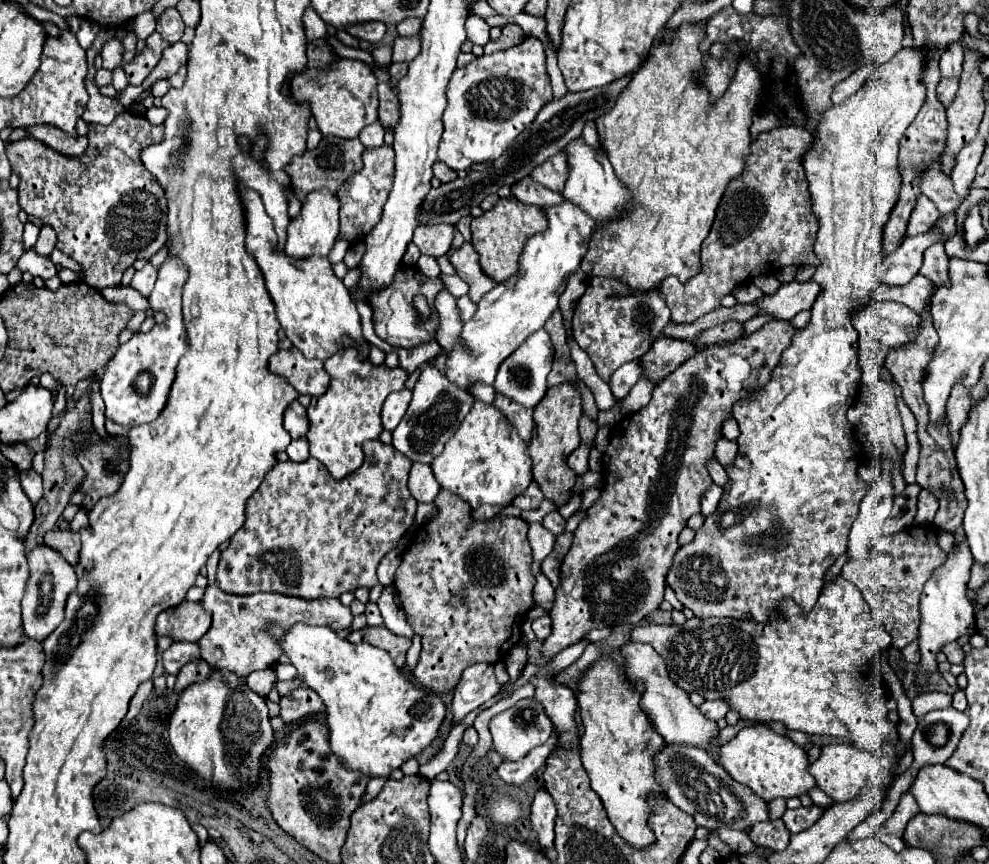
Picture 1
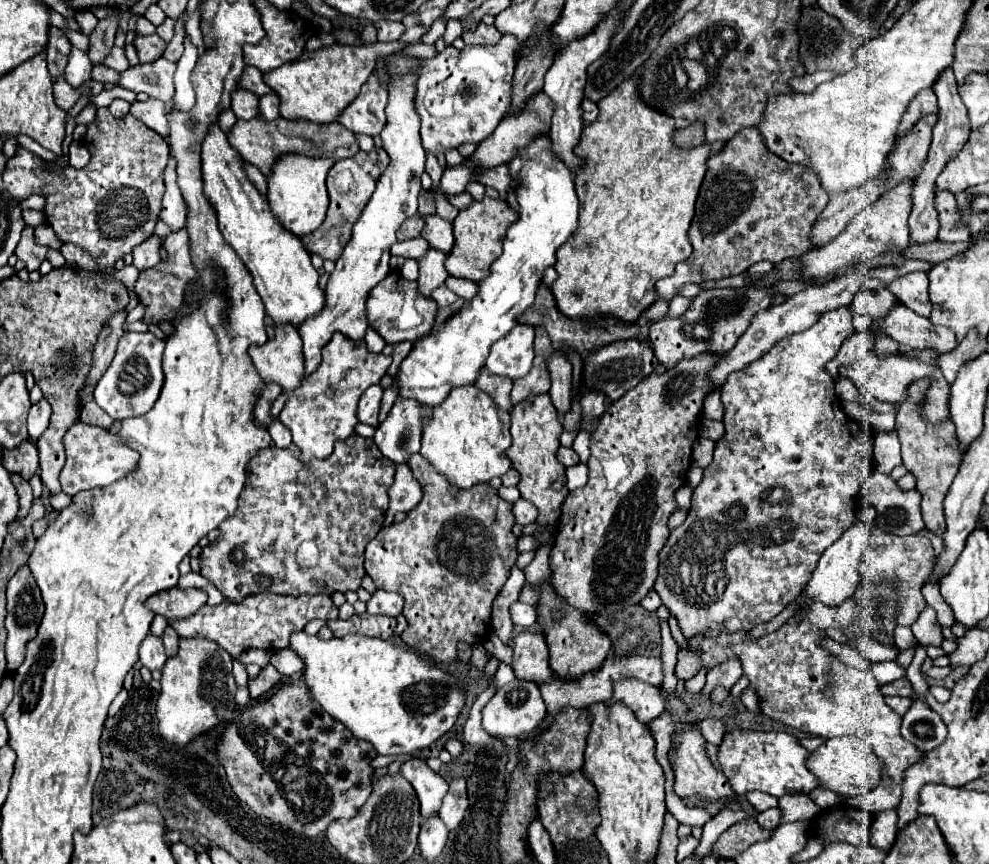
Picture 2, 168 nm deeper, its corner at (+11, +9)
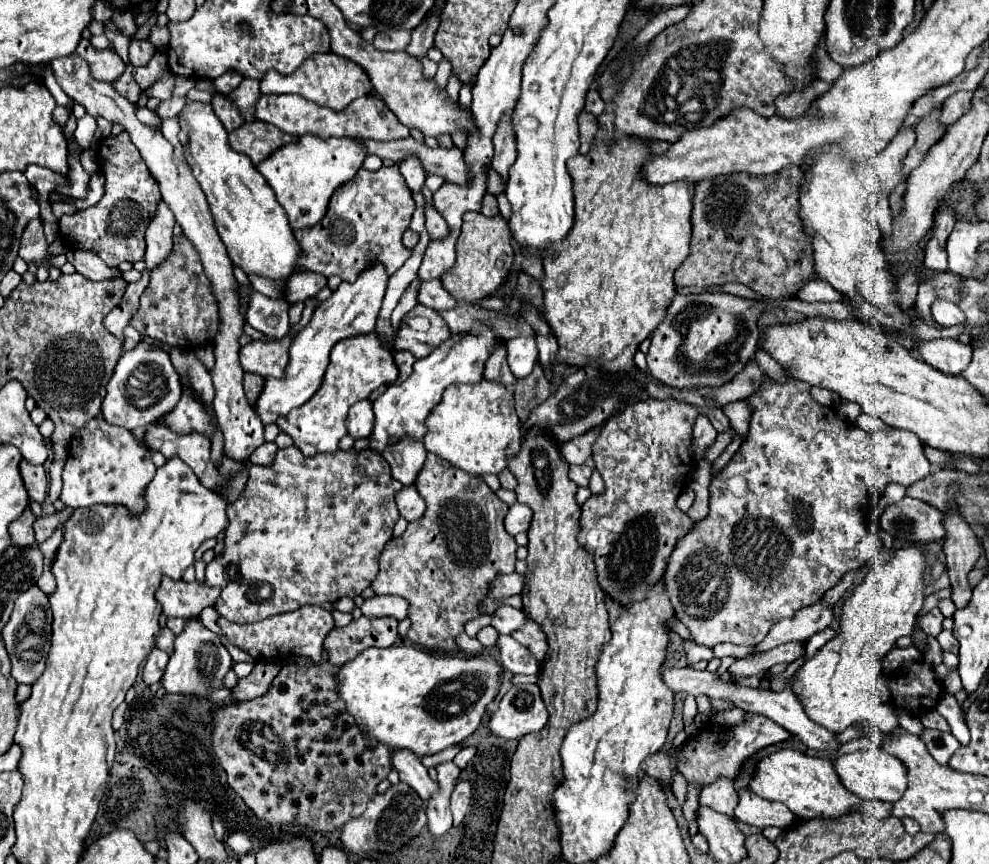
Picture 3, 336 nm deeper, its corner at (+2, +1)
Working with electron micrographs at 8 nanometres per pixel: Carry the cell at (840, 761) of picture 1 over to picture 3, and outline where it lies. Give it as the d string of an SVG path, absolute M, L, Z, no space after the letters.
M871 747L871 749L841 755L833 761L833 765L843 787L859 795L861 799L879 799L879 801L895 803L897 799L901 799L901 795L907 789L907 767L881 747Z

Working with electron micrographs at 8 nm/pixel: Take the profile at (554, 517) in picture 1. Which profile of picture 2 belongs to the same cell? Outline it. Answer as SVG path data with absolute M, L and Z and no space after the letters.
M518 499L514 505L512 505L512 513L516 517L516 523L520 525L528 525L528 523L534 523L536 517L538 517L538 509L526 501L526 499Z

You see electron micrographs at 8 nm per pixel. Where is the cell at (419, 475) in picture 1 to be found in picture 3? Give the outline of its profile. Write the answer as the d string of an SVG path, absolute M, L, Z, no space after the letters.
M403 487L403 489L395 495L395 503L397 503L399 515L401 515L403 519L407 519L409 523L411 523L411 521L417 521L417 519L423 517L423 513L425 513L425 501L423 501L423 497L417 493L415 487Z

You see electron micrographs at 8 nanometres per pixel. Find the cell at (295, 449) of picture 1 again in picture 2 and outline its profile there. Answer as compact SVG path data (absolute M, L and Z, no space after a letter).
M274 421L270 427L268 427L272 439L274 439L274 445L276 447L290 447L292 445L292 435L290 435L290 429L286 425L282 425L280 421Z

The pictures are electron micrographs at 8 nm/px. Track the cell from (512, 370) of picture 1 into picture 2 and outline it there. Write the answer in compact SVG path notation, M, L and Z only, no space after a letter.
M518 323L514 331L498 339L486 359L486 369L512 381L524 377L534 361L534 327Z

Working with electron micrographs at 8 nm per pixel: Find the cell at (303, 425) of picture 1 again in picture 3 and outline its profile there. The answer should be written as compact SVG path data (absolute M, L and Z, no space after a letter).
M245 373L245 377L243 377L243 387L245 387L245 395L247 395L247 399L249 399L251 403L255 403L255 399L257 399L263 383L265 383L265 379L263 379L261 375Z

